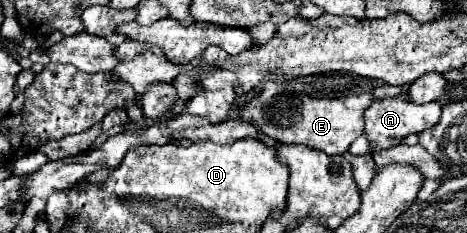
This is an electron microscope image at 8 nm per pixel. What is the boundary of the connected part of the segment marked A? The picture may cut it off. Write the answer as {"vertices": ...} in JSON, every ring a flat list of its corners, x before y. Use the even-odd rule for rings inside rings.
{"vertices":[[408,93,396,95,396,97,384,97,384,99,376,99,364,113,366,119,366,127,364,127,364,135,370,139,372,151,380,151,380,149,388,149,398,145,406,135,410,133,420,133,432,125,436,125,440,121,440,113,442,107,438,101,430,101,430,103,414,103,410,99]]}

